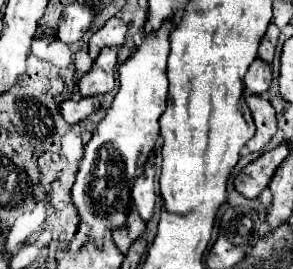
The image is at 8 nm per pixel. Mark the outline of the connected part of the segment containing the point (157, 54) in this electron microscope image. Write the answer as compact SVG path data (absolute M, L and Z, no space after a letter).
M164 21L158 31L146 31L142 35L142 43L134 47L124 63L120 63L120 89L112 101L112 107L98 123L92 139L84 149L80 171L72 187L72 197L80 219L92 229L88 237L96 243L126 223L132 183L140 173L144 173L144 161L154 151L156 139L160 135L158 119L166 109L168 95L166 59L170 51L170 29L172 23Z

